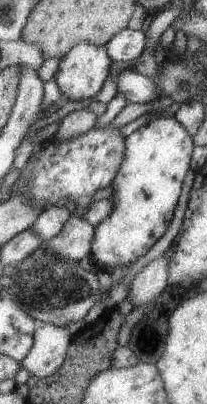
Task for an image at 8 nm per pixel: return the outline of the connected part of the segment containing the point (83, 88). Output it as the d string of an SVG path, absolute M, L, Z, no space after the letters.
M82 42L74 46L72 50L61 59L60 68L56 74L56 80L65 95L65 101L78 101L82 98L94 98L100 94L106 78L110 76L110 66L113 59L108 55L107 46L97 46L88 42Z

